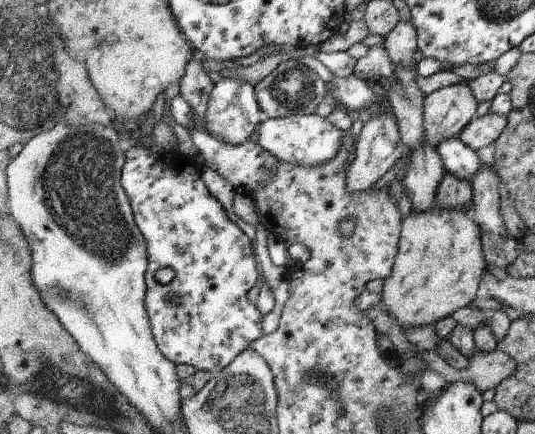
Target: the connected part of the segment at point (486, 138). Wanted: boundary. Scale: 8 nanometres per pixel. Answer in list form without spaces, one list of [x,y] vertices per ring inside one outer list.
[[[486,114],[464,126],[458,133],[458,139],[470,149],[478,151],[496,141],[504,131],[507,118],[496,114]]]

